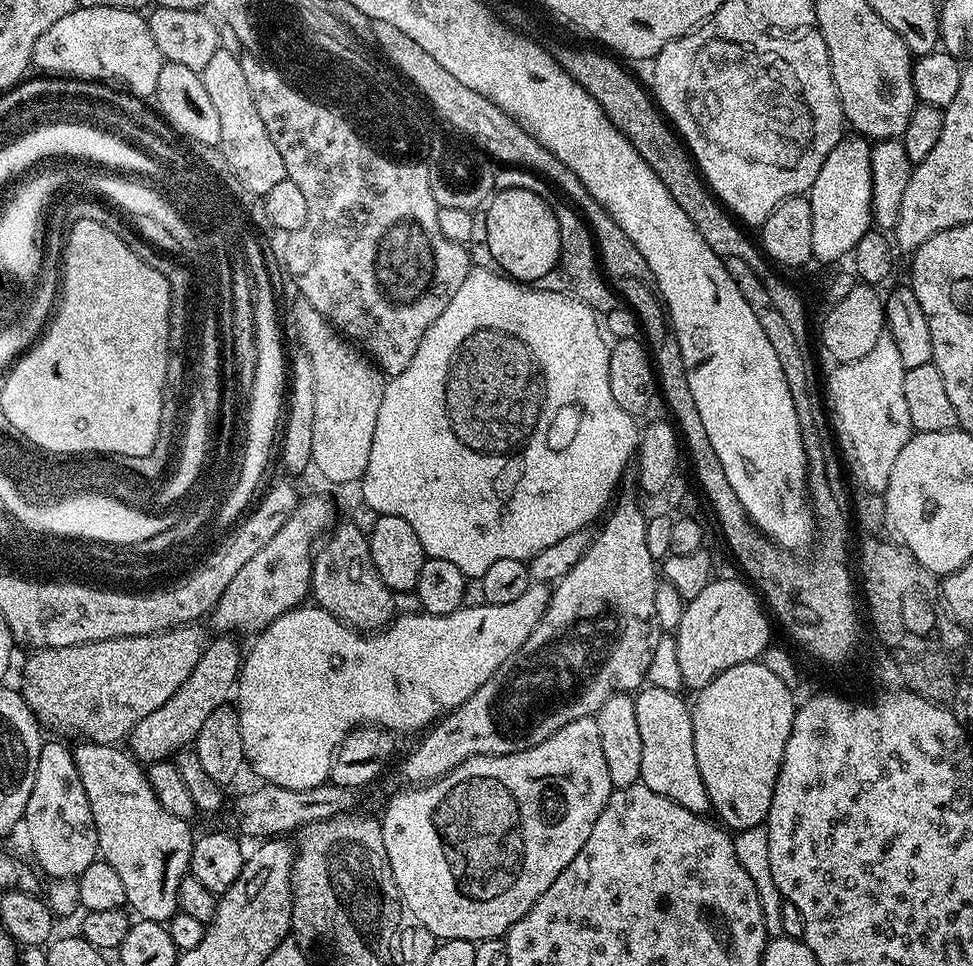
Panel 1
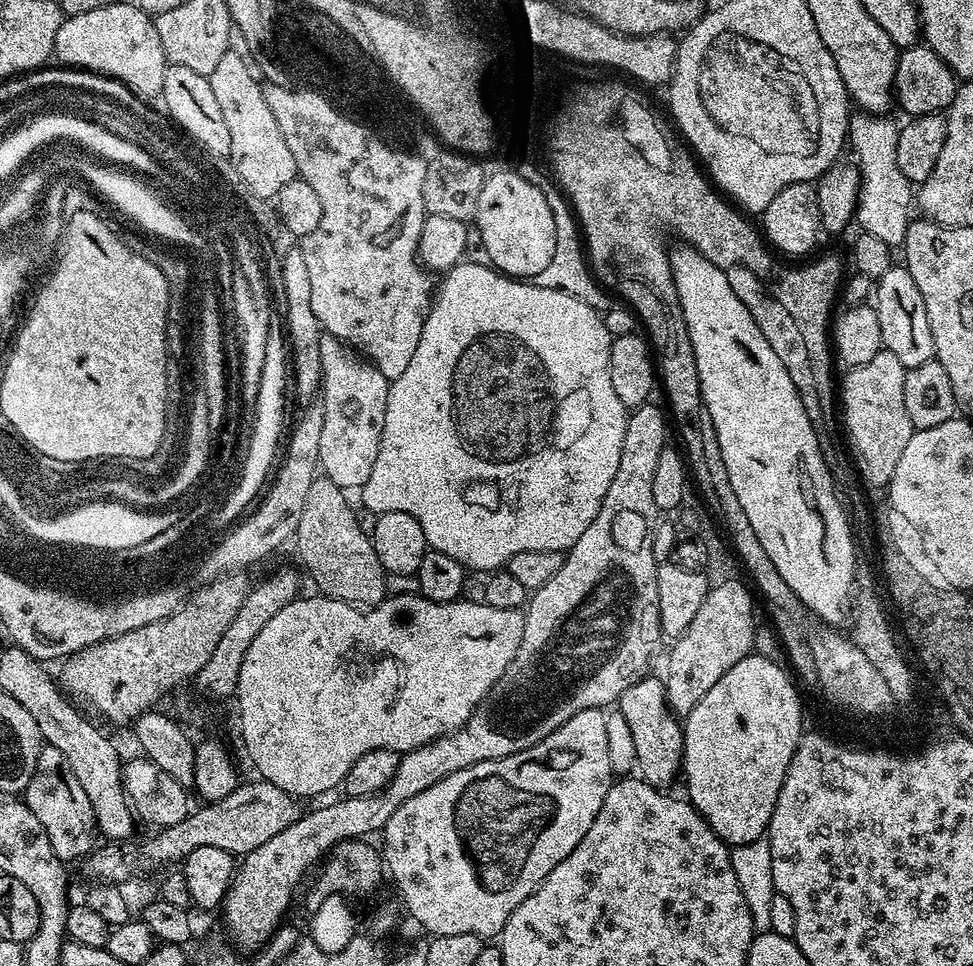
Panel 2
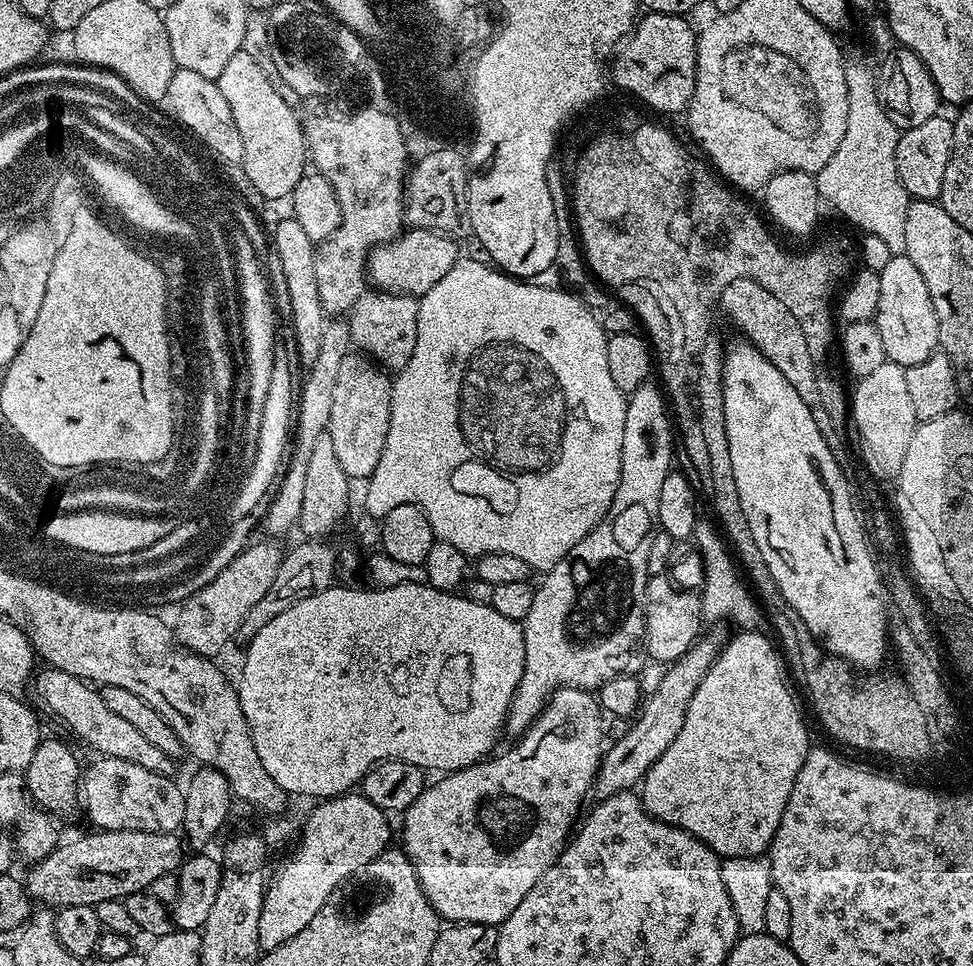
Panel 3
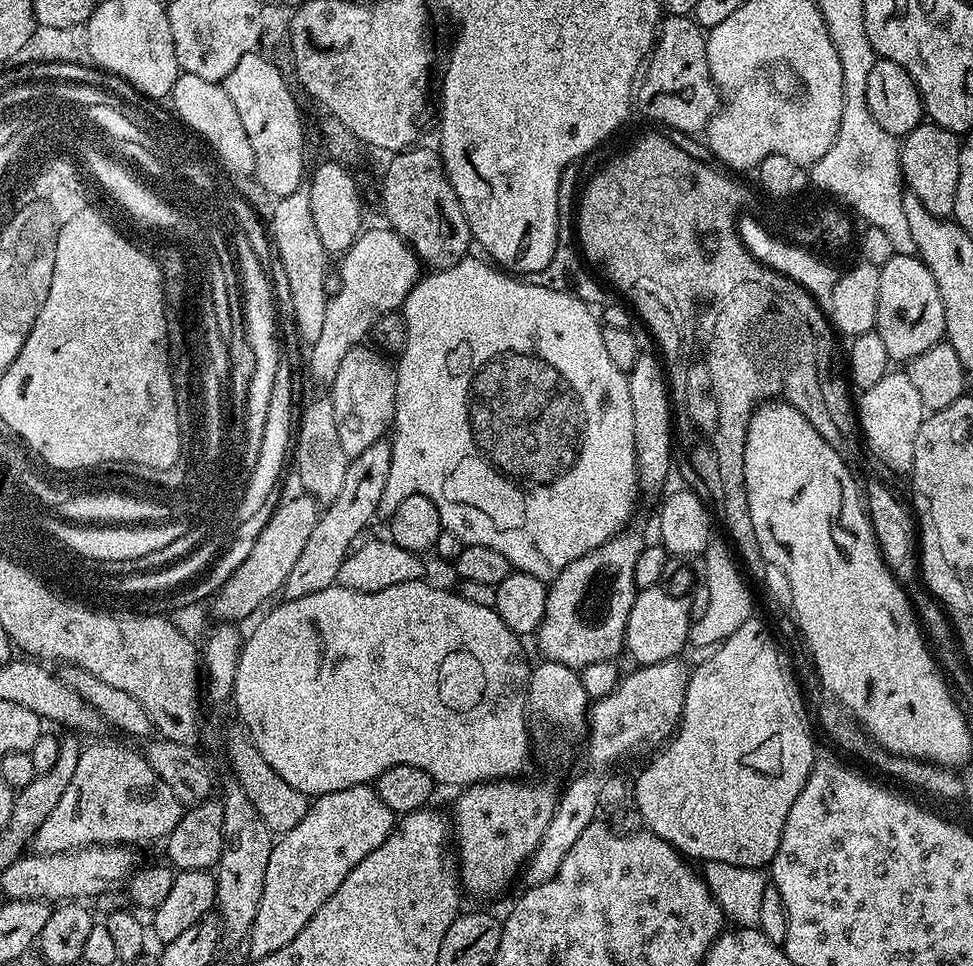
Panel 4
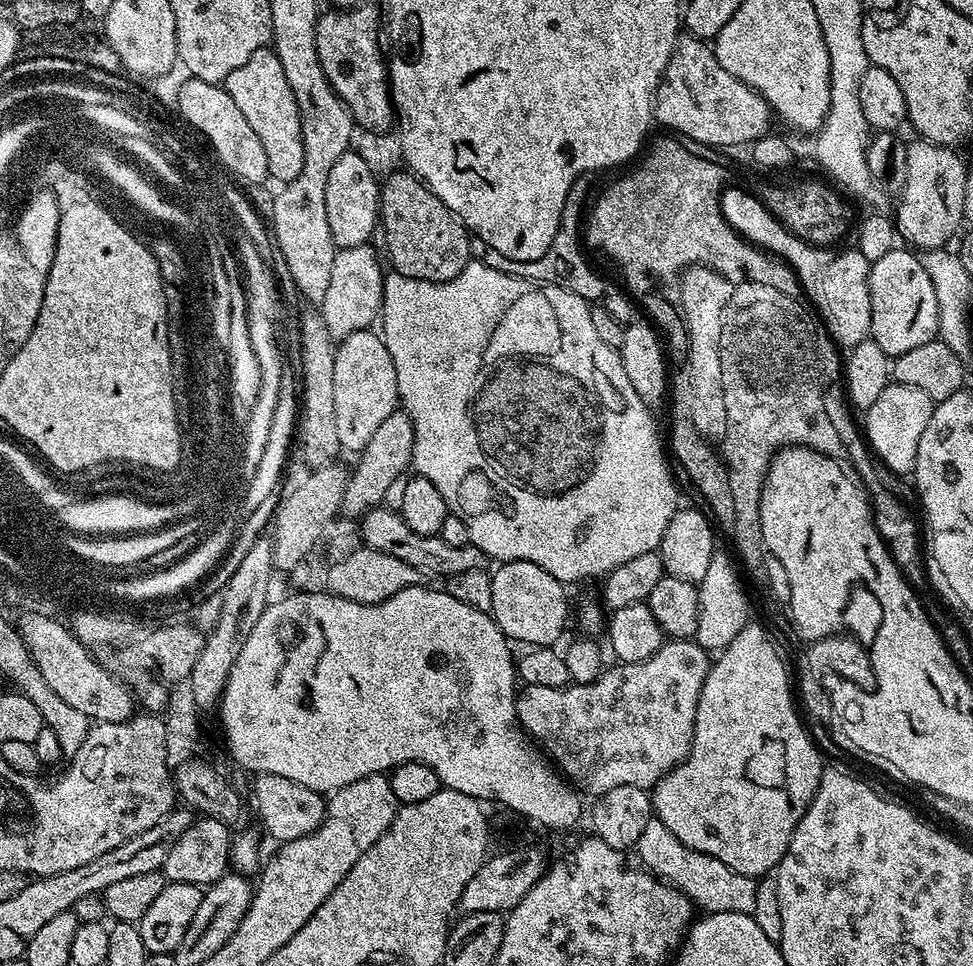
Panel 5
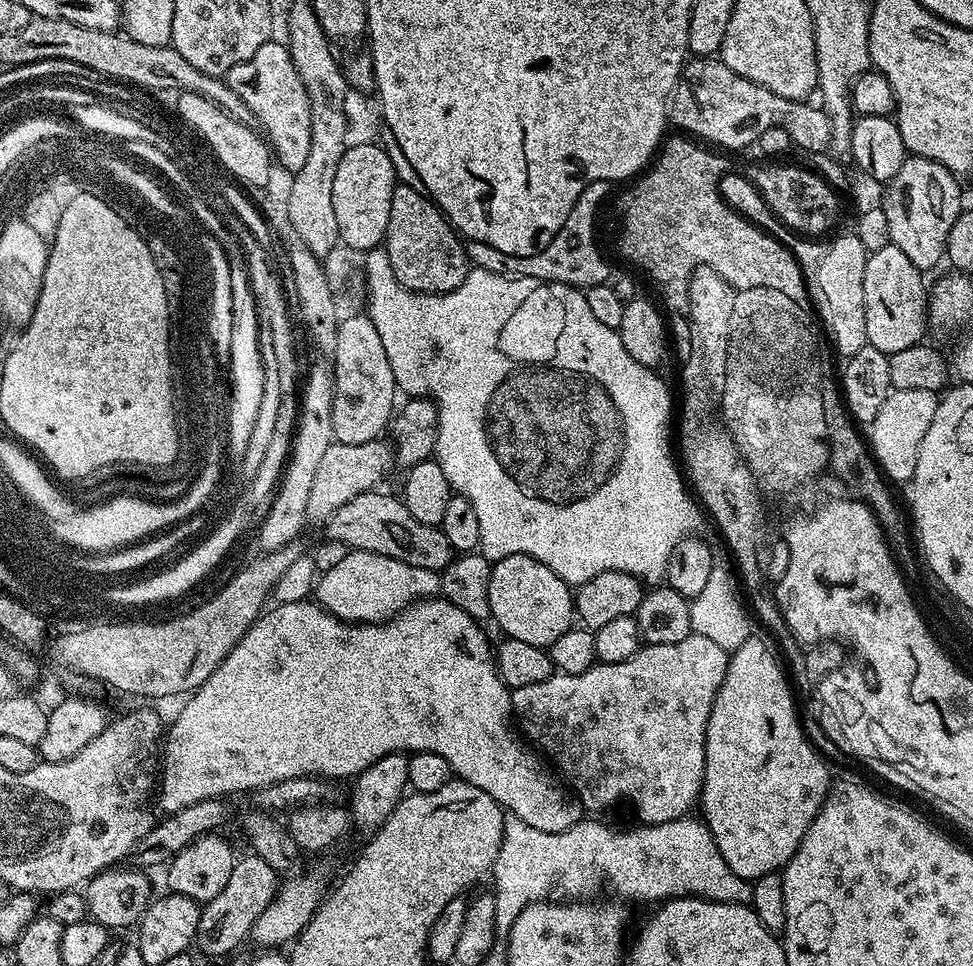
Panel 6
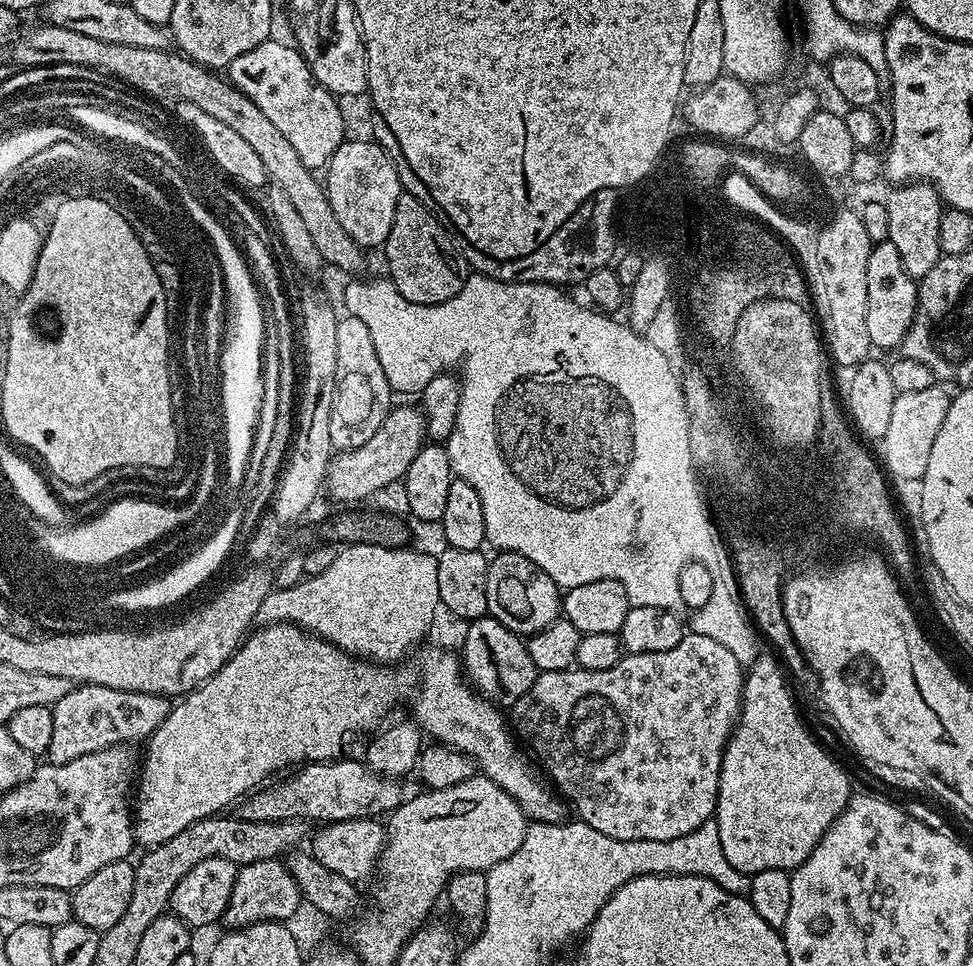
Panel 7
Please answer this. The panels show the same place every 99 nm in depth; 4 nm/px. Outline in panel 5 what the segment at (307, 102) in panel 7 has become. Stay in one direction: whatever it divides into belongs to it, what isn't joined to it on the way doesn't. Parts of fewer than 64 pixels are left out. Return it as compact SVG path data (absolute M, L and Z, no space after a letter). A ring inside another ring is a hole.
M271 47L259 48L224 79L223 88L234 98L238 110L246 117L246 122L258 134L262 146L266 149L266 166L268 175L274 181L287 182L298 178L302 171L302 122L298 114L298 102L294 102L294 90L290 90L290 82L286 82L286 74L282 70L282 62L278 62L278 54Z

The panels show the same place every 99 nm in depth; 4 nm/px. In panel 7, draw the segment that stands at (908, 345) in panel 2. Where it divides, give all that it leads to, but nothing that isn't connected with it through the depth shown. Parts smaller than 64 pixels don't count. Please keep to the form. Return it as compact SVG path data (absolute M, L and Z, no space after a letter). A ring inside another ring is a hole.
M883 240L881 244L872 245L870 262L866 262L866 334L870 334L870 342L873 349L895 349L904 339L906 330L912 325L912 315L916 312L917 281L902 266L902 260L898 258L898 250L889 240Z

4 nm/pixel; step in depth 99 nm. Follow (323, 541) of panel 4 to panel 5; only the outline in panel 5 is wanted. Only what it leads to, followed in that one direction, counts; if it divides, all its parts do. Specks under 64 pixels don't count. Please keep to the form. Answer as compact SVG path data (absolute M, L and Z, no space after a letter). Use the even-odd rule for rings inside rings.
M403 410L392 412L390 418L386 418L378 426L376 433L370 437L370 442L366 442L364 449L355 457L356 465L351 465L346 494L340 503L343 515L360 518L368 509L383 505L389 499L390 486L398 483L409 471L413 450L412 420Z

